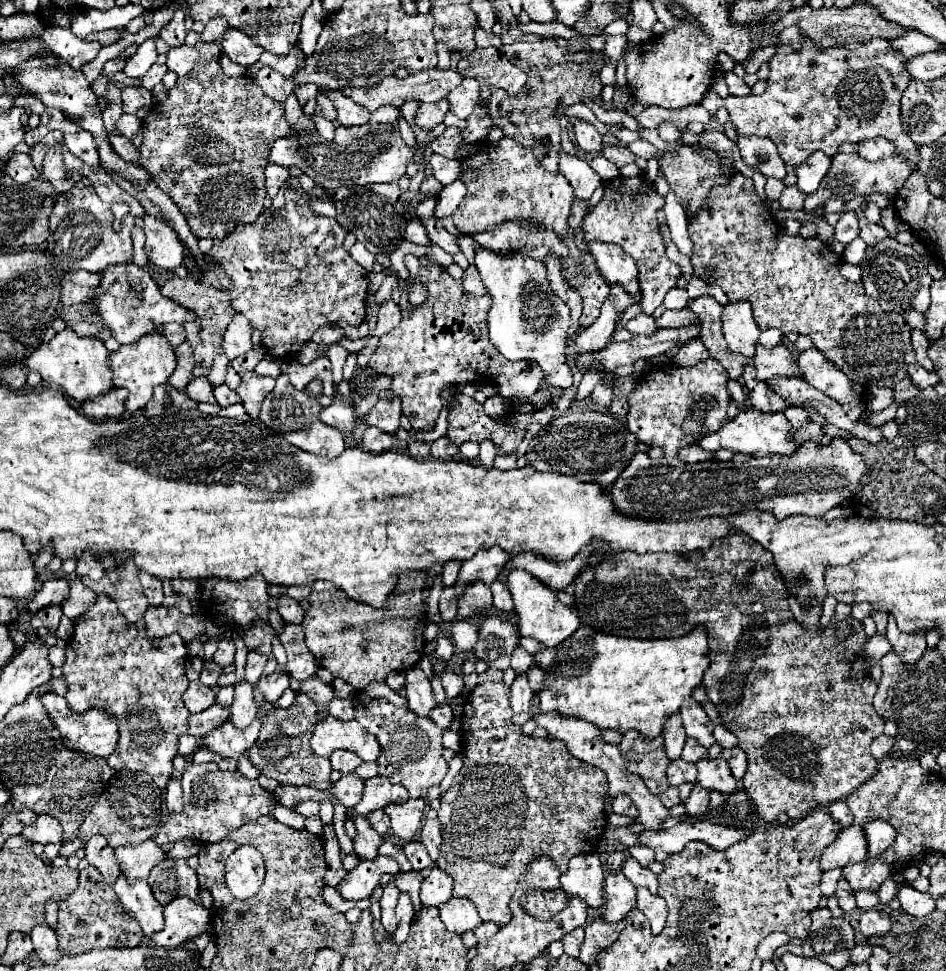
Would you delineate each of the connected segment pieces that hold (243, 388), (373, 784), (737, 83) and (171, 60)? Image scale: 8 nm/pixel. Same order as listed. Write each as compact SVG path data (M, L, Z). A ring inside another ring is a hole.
M244 372L242 382L240 382L240 386L236 388L236 394L240 396L242 406L246 408L246 412L248 412L252 418L258 418L262 400L264 400L264 396L266 396L272 388L274 388L274 378L268 378L268 376L264 378L264 376L258 376L256 372Z
M380 776L368 778L364 784L362 800L352 808L352 814L368 816L370 812L388 806L390 804L390 788L392 788L392 784L386 778L380 778Z
M728 72L724 78L726 78L730 94L734 94L734 96L746 96L746 94L750 94L750 86L746 86L744 80L738 78L734 72Z
M198 42L194 46L176 46L176 48L170 48L168 54L166 54L166 66L176 72L178 76L184 76L188 74L194 66L204 66L212 60L218 60L220 58L220 48L212 42Z

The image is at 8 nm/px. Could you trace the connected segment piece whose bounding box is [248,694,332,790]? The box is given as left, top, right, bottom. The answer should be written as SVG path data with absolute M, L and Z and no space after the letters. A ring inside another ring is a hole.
M298 694L290 708L278 708L276 714L264 718L264 726L260 728L260 736L254 746L248 750L250 762L268 778L278 780L280 784L294 786L312 786L318 790L326 790L330 782L330 760L320 758L310 748L310 732L318 718L318 706L304 694Z

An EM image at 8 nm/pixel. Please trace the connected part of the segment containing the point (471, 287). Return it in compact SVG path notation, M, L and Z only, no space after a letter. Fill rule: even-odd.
M470 264L466 270L464 270L464 278L462 278L462 286L466 292L472 292L476 296L480 294L486 294L486 288L482 284L482 278L478 274L478 268L474 264Z

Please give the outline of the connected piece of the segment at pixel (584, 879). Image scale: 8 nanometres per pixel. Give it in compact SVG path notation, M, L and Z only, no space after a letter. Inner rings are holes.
M586 852L586 854L576 854L570 860L568 872L562 874L562 888L572 894L582 898L588 906L600 908L604 904L602 896L602 884L604 884L604 870L598 858L598 852Z

